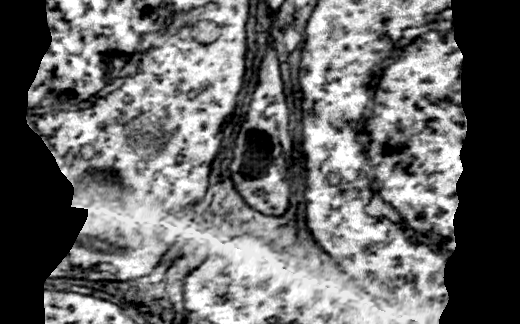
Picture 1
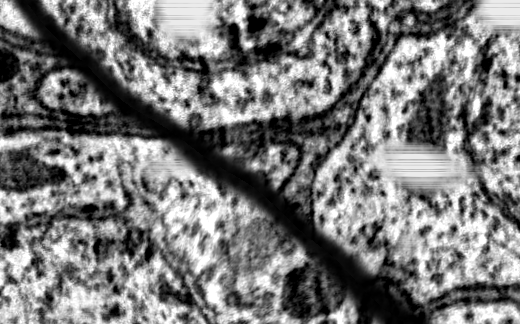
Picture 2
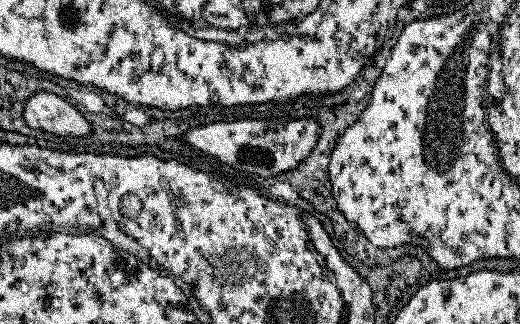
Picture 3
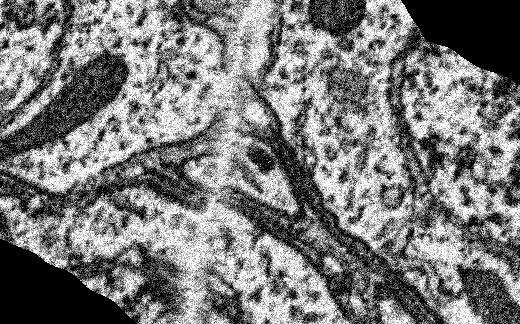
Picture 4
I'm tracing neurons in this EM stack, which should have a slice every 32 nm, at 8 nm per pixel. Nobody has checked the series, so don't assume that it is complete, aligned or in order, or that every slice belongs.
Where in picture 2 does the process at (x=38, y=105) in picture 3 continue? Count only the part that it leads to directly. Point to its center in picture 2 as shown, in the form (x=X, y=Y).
(x=75, y=92)

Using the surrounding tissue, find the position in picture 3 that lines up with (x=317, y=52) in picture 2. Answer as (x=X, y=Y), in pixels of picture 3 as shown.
(x=327, y=41)

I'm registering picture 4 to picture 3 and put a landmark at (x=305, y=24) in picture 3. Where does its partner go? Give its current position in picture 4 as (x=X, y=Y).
(x=138, y=254)

